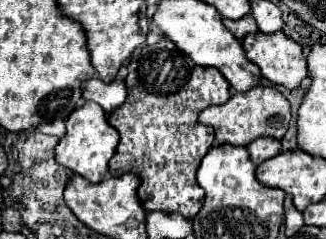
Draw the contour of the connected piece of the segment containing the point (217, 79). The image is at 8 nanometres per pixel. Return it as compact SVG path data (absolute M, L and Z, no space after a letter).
M161 39L155 45L137 47L127 61L127 71L127 99L107 117L109 125L115 127L121 135L117 151L109 161L109 171L111 175L135 173L141 177L139 199L147 211L177 211L183 217L193 219L203 203L203 189L197 185L195 173L201 165L201 159L215 143L215 131L211 127L201 125L197 117L205 107L221 105L231 97L229 83L215 67L201 67L193 63L191 57L179 51L177 45L169 39Z

